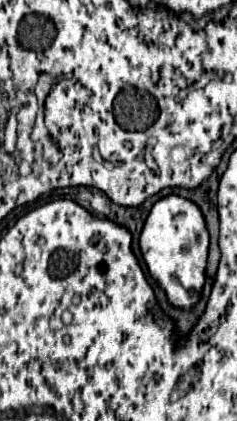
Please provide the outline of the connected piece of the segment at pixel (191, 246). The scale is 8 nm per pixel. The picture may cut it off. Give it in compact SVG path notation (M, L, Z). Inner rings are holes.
M174 193L158 199L144 223L140 249L150 275L166 291L172 305L192 307L200 299L208 257L208 229L200 207L192 199Z

